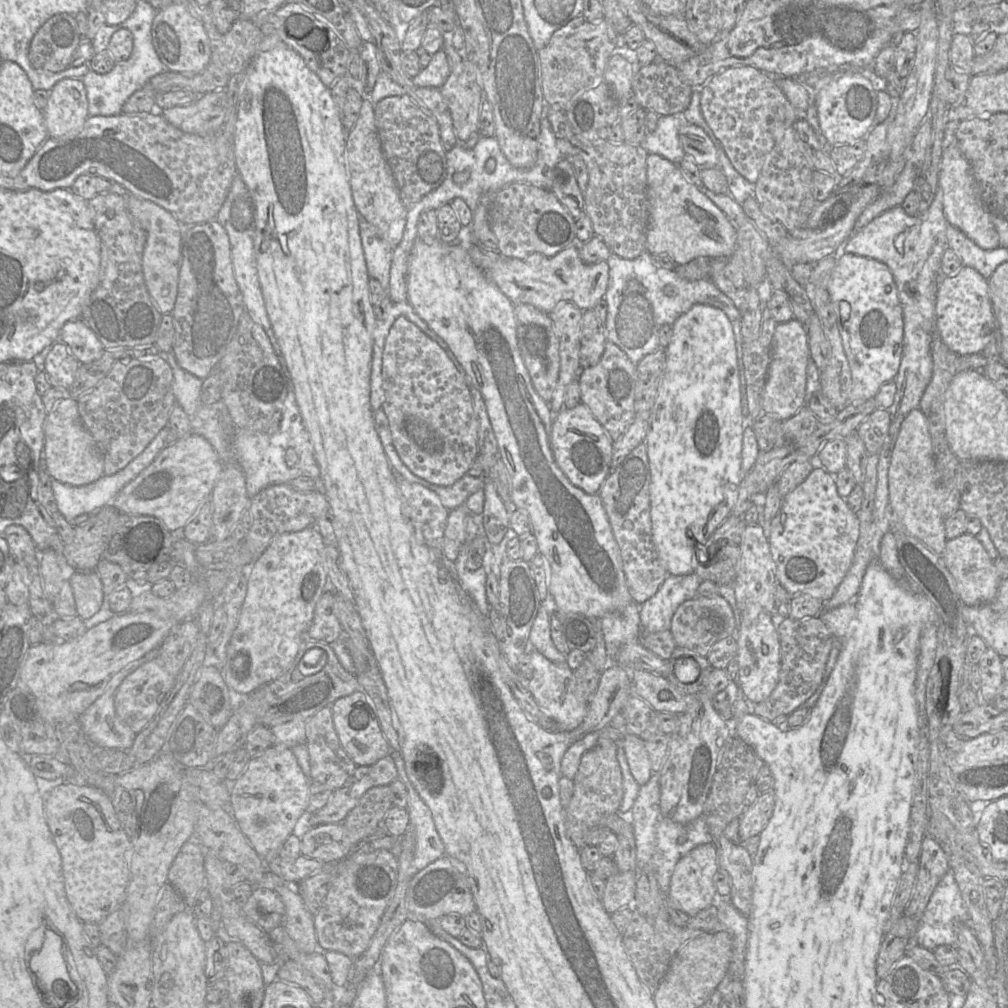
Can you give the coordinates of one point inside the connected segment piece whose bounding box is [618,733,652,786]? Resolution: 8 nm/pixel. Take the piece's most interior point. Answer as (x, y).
(637, 758)

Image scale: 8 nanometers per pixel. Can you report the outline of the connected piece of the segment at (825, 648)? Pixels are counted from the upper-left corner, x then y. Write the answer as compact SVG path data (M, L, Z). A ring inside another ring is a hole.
M820 616L802 619L787 617L777 625L776 631L780 643L779 679L772 693L765 700L752 704L752 713L768 721L772 721L780 715L790 715L814 694L822 681L825 665L834 645L834 640L837 640L833 637Z

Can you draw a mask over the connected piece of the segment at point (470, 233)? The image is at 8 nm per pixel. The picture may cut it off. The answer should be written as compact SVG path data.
M480 202L477 208L472 212L472 221L469 228L465 228L461 237L452 243L445 243L441 239L436 239L432 244L426 244L420 238L414 242L408 260L407 271L407 301L412 305L415 312L427 323L427 325L439 335L449 346L460 364L463 366L466 373L470 376L472 385L475 386L481 393L488 413L488 417L494 431L494 435L498 445L499 458L503 461L511 484L511 508L518 508L527 513L531 521L531 532L534 534L538 552L540 552L549 564L548 576L548 593L553 597L556 604L556 612L561 614L579 613L591 619L598 619L602 616L620 611L625 608L630 602L634 602L626 584L626 578L622 568L622 560L619 547L613 536L611 526L603 507L601 498L598 494L588 494L579 487L573 485L562 470L555 462L551 445L551 428L554 413L551 411L549 404L543 400L533 388L529 372L525 367L524 361L520 354L517 341L516 319L514 314L514 304L511 300L497 287L497 285L486 277L484 272L477 268L469 254L468 248L472 243L479 243L486 228L490 228L488 222L489 202Z

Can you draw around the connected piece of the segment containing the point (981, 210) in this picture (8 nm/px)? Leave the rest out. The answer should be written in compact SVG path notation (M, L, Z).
M956 144L943 150L938 184L943 191L943 211L947 223L958 228L983 250L1000 247L998 233L981 199L970 165Z

